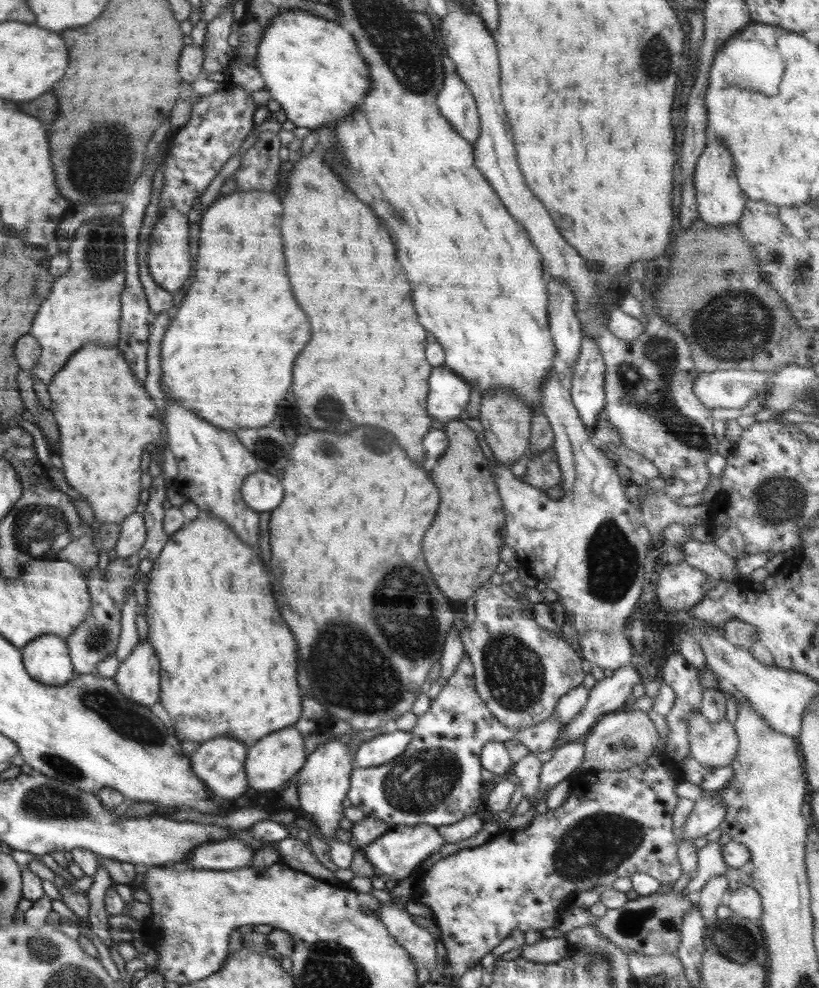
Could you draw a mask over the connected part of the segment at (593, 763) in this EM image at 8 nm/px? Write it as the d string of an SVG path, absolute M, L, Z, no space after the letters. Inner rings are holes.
M624 709L614 713L606 714L600 718L584 737L585 756L580 768L587 773L591 770L624 770L628 767L639 765L646 761L654 752L659 741L659 734L655 724L648 717L648 712L627 712Z

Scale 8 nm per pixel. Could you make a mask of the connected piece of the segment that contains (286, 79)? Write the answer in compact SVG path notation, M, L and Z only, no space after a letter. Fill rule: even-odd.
M285 10L277 14L268 28L262 35L260 44L258 44L257 55L255 58L255 68L258 69L260 76L264 79L265 89L270 93L272 99L276 100L281 106L281 119L288 119L293 122L297 127L315 129L316 127L326 126L328 123L335 123L348 115L363 101L363 98L368 92L368 64L359 51L359 48L354 42L354 38L348 34L346 28L342 28L337 20L330 20L326 17L316 16L301 10Z

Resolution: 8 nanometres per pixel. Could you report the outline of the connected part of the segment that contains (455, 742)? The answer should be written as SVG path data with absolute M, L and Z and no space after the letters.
M467 655L463 656L440 694L431 700L429 710L417 717L416 725L410 730L410 744L402 755L375 767L354 768L350 775L350 788L347 792L352 807L358 808L367 817L384 821L393 828L414 825L429 825L438 828L460 822L476 814L478 806L483 804L480 797L480 784L483 781L480 775L480 770L482 770L480 756L484 745L493 741L516 740L524 744L531 753L557 748L561 728L564 728L565 724L570 723L580 713L589 695L589 690L586 690L583 685L578 686L560 698L550 718L514 732L501 724L480 699L476 693L474 672L471 660Z

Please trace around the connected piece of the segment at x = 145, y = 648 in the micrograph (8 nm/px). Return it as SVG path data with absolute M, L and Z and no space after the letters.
M146 639L120 662L113 678L130 701L151 709L160 696L160 667L155 647Z

